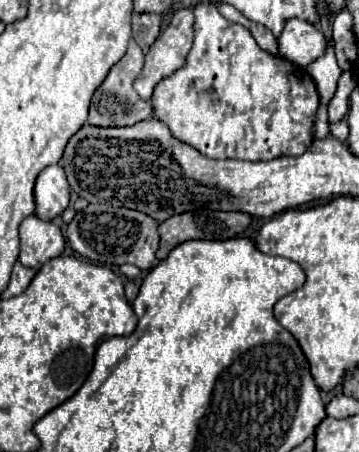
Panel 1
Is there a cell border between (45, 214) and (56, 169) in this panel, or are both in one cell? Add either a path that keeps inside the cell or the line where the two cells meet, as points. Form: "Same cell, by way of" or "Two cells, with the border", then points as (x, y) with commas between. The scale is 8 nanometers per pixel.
Same cell, by way of (47, 179)

